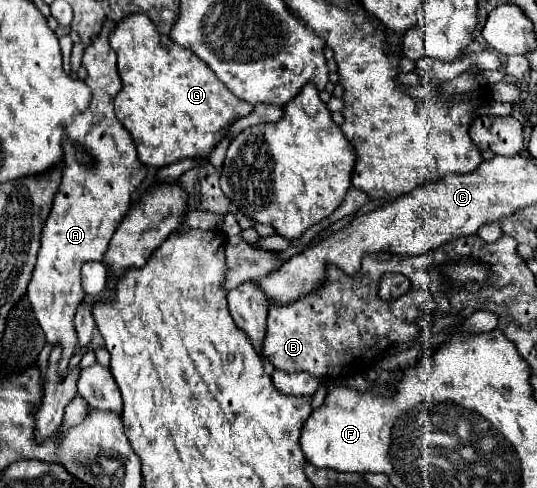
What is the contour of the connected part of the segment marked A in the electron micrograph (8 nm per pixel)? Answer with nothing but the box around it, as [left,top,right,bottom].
[27,21,147,377]

